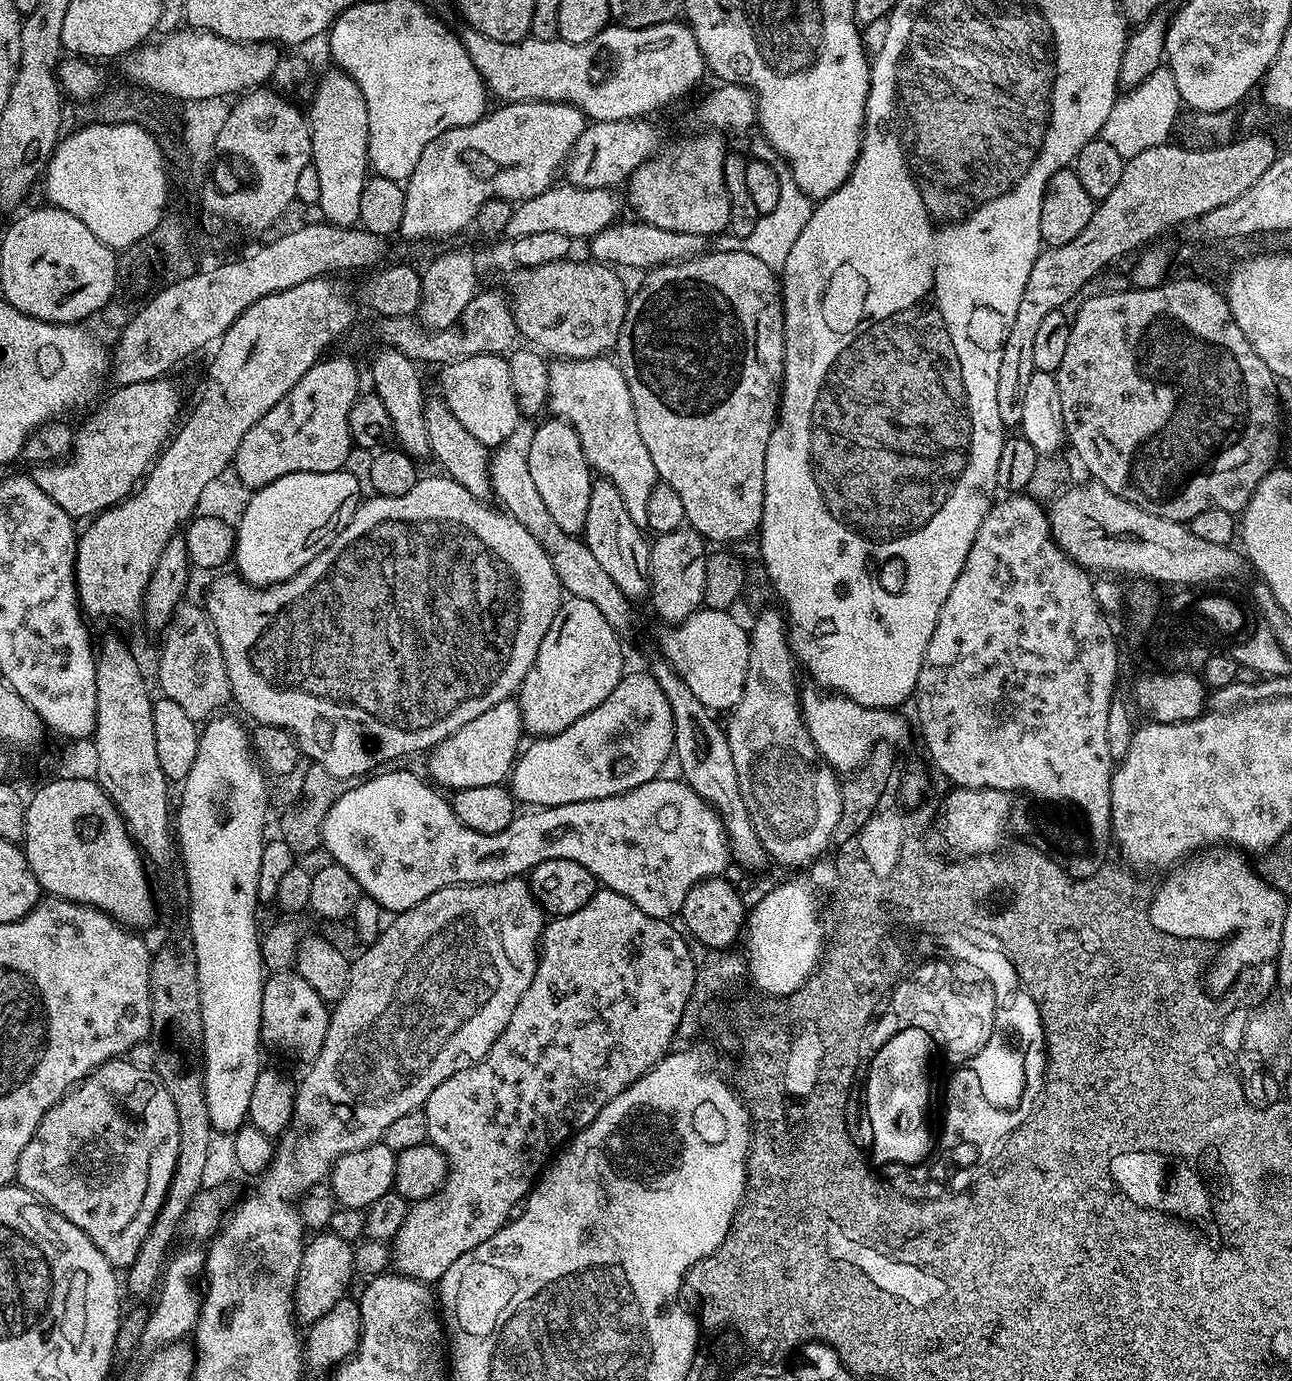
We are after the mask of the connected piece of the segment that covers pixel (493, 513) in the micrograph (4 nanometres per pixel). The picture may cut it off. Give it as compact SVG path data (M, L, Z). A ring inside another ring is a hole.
M443 474L428 476L425 480L423 477L417 479L406 494L369 497L328 548L322 550L314 562L302 566L298 574L281 584L267 586L248 584L236 574L220 576L209 586L206 603L206 611L222 646L234 704L250 719L257 720L257 725L285 728L296 740L301 753L311 763L324 766L337 782L367 777L373 770L387 765L384 764L387 760L396 760L411 752L427 753L450 734L462 730L466 722L474 722L478 714L486 714L490 706L509 699L519 689L530 666L534 666L538 646L542 646L542 638L546 638L546 630L550 630L550 622L554 622L554 614L558 614L562 603L560 579L538 538L499 507L487 508L485 501L474 498L466 486L450 477Z

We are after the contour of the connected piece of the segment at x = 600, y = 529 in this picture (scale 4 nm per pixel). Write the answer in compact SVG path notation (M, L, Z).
M603 478L593 479L590 490L590 510L586 510L586 526L582 533L582 539L590 550L590 554L594 554L594 559L602 565L602 570L606 570L606 574L610 574L614 586L618 586L618 590L622 590L622 594L629 598L647 597L650 592L648 571L650 570L652 550L649 537L646 538L644 535L642 529L631 520L630 514L626 514L626 502L622 502L622 494L618 494L618 486L614 486L614 482Z

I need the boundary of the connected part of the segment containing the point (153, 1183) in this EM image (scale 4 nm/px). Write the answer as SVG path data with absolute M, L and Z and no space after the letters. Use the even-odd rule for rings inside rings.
M128 1058L108 1060L102 1066L95 1068L75 1088L64 1093L64 1097L44 1115L42 1122L38 1122L38 1130L34 1130L30 1142L26 1142L26 1150L22 1150L16 1163L15 1178L15 1183L19 1187L37 1196L46 1207L53 1208L55 1212L62 1214L66 1222L74 1222L74 1226L78 1226L78 1230L82 1230L82 1234L86 1234L86 1238L90 1238L90 1242L94 1242L94 1246L102 1250L102 1254L117 1270L127 1270L134 1262L134 1257L138 1254L138 1246L142 1246L142 1238L146 1238L162 1206L178 1160L178 1113L174 1111L174 1101L171 1100L170 1094L166 1094L166 1086L162 1086L160 1077L155 1071L148 1069L147 1072L146 1069L131 1064L130 1061L131 1059Z

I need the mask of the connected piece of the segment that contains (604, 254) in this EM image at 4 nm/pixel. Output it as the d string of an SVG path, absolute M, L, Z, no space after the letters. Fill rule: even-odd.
M617 222L602 229L597 235L587 241L592 251L591 259L598 264L615 266L617 269L644 268L651 270L659 268L661 264L677 264L679 260L693 260L696 256L703 256L706 251L705 237L698 234L678 234L674 230L662 230L662 226L650 226L643 222L623 224Z

